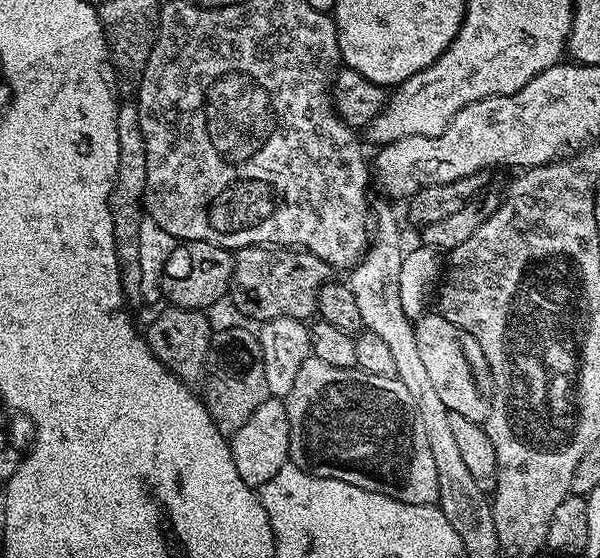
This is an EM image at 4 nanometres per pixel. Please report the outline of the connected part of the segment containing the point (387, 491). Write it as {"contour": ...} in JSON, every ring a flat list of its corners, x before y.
{"contour":[[311,355,304,359,300,372,296,375,296,383,292,383,292,391,284,398,288,411,288,427,290,428,290,461,296,467,306,469,312,475,324,479,340,479,344,483,352,483,356,487,364,487,364,491,376,491,380,495,388,495,400,503,413,505,434,505,438,499,438,476,436,475,436,462,432,457,432,447,428,445,428,435,424,431,424,423,418,414,416,403,408,392,408,387,399,381,397,376,368,375,363,369,340,369,324,363,324,359]]}

